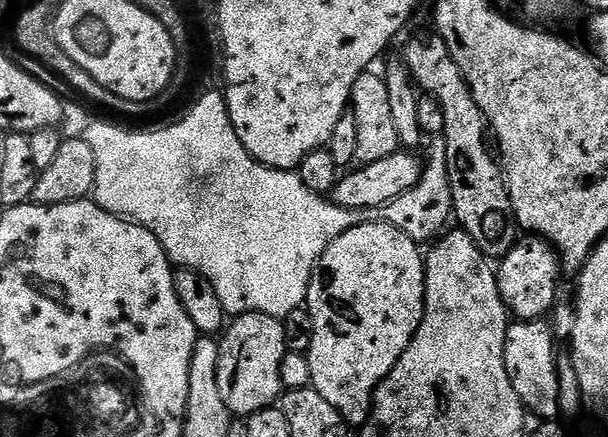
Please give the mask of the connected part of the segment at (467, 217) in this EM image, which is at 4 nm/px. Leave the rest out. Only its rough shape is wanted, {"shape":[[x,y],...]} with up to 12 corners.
{"shape":[[438,35],[408,76],[444,112],[452,208],[489,259],[518,240],[486,122]]}

